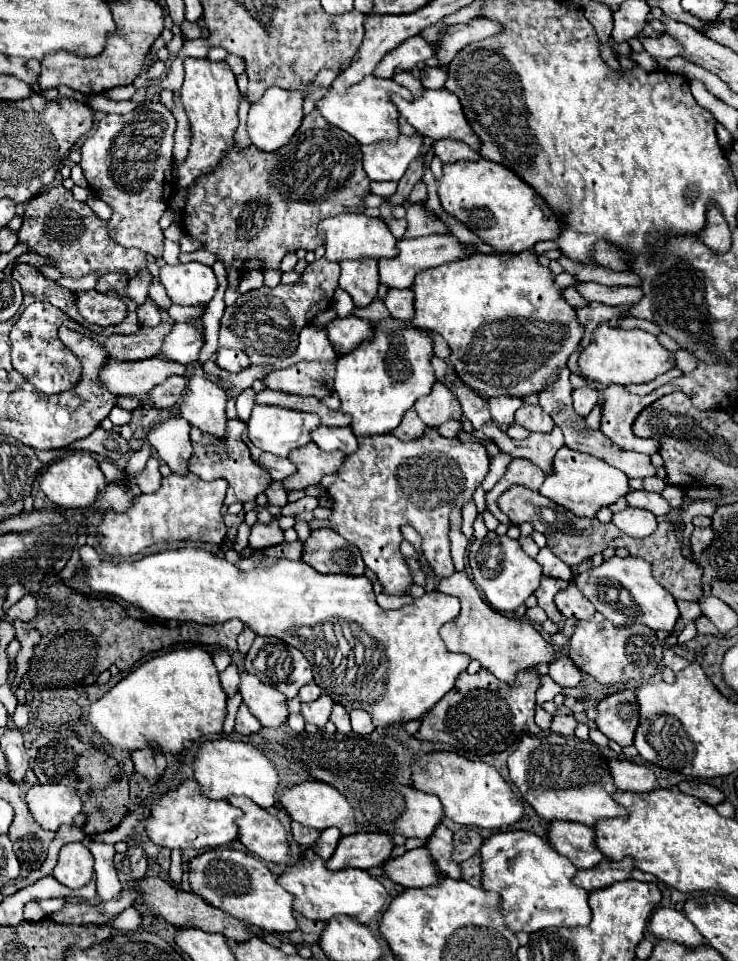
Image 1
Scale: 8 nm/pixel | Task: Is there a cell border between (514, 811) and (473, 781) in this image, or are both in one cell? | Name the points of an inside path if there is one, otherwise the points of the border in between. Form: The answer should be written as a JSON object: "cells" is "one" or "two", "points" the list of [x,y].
{"cells":"one","points":[[497,809]]}

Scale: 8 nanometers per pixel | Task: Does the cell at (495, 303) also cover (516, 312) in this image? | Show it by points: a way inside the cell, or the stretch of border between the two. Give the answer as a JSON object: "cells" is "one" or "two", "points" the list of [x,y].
{"cells":"one","points":[[506,306]]}

